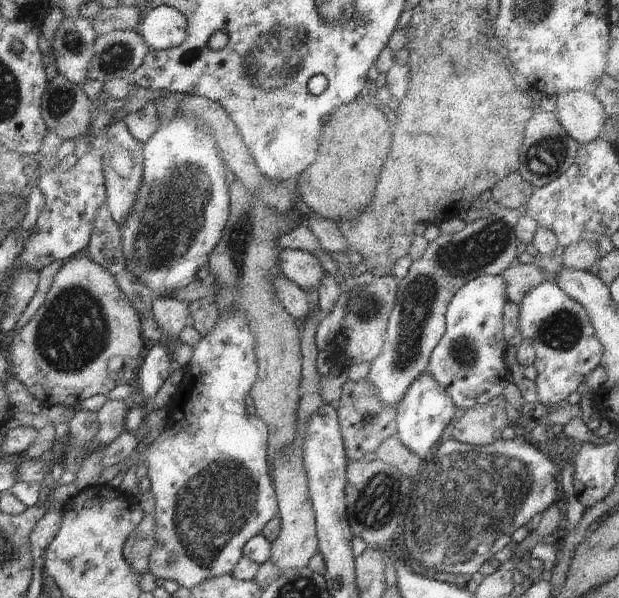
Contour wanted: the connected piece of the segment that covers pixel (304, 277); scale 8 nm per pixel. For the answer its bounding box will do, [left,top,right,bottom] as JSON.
[279,248,327,292]

